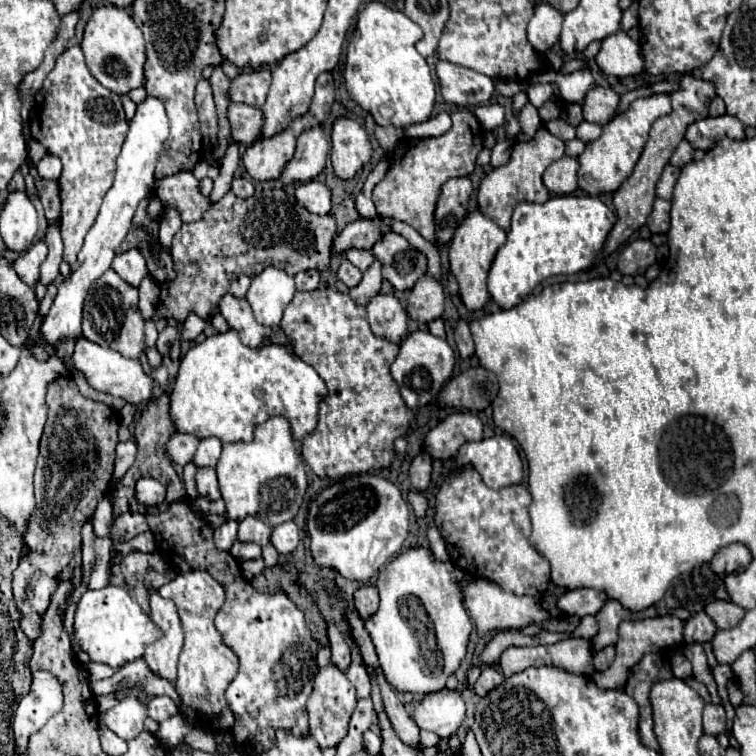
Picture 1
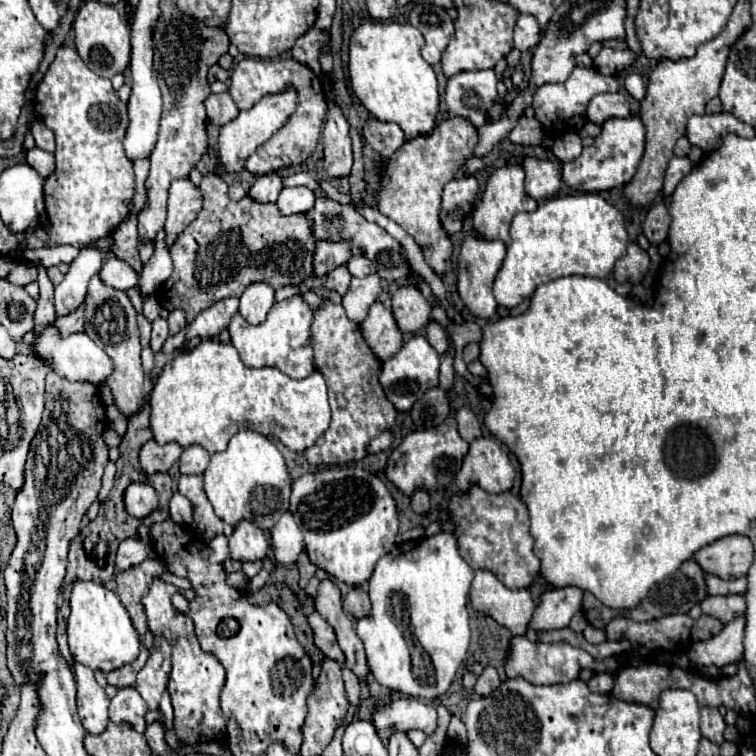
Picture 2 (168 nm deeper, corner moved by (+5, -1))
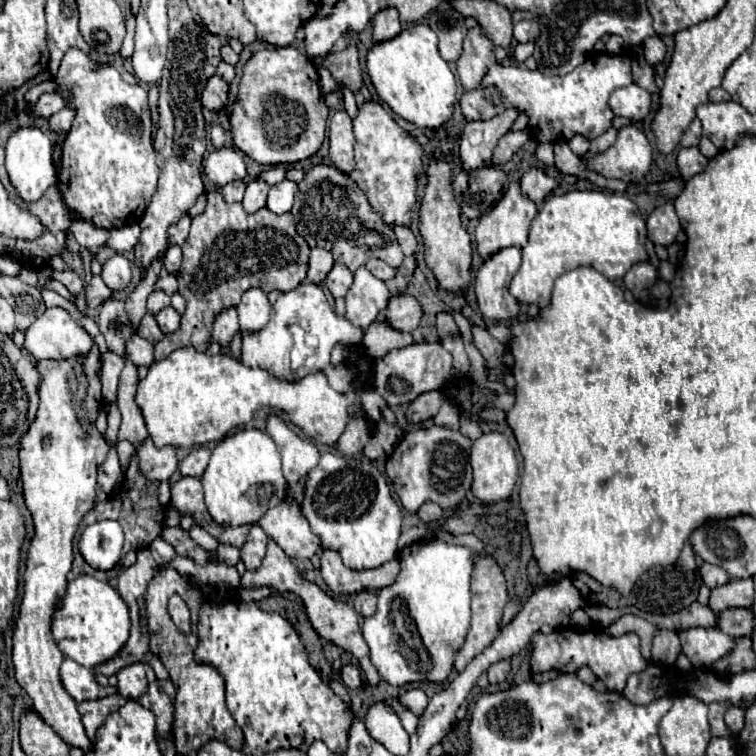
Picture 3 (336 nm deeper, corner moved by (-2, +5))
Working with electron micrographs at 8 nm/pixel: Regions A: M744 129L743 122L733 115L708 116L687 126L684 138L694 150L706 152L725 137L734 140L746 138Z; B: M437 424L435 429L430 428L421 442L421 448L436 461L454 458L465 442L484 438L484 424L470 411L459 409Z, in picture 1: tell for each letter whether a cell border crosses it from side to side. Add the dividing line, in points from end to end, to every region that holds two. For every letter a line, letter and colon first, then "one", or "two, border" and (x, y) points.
A: one
B: one

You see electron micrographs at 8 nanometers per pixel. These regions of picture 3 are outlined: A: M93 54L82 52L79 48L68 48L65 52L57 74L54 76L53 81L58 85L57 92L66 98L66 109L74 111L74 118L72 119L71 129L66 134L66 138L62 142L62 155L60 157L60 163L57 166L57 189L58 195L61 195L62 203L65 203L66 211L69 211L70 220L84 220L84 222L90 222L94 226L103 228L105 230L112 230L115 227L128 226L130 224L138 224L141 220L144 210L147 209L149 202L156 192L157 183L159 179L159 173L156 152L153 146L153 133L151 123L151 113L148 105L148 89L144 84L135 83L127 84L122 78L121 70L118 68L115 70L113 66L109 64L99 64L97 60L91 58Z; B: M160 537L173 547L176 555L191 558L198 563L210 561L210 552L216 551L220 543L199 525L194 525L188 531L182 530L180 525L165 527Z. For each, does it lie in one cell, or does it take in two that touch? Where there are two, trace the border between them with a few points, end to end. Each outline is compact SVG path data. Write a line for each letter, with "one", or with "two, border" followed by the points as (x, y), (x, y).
A: one
B: two, border (188, 530), (188, 535), (209, 552)

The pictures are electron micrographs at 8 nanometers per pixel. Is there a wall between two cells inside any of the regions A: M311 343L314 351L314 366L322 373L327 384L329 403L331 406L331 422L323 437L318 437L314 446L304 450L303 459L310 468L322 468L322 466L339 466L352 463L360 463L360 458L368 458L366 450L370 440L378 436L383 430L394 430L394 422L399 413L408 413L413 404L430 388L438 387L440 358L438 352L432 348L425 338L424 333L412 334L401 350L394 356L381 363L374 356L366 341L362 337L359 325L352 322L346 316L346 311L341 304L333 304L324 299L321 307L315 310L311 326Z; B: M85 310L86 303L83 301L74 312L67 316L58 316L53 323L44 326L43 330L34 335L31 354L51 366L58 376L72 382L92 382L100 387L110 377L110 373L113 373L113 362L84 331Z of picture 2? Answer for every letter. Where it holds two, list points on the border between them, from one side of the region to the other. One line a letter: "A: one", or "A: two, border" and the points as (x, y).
A: two, border (382, 363), (378, 375), (379, 385), (385, 397), (399, 412)
B: two, border (54, 322), (55, 328), (63, 335), (83, 331)

